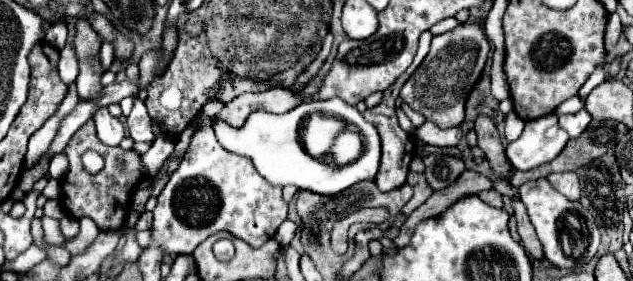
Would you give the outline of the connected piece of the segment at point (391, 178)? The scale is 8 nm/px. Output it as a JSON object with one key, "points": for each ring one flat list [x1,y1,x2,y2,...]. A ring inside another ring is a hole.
{"points":[[400,76,388,90,384,90,384,98,378,106,374,108,368,108,364,112,364,118,368,122,372,122,382,138,382,160,380,160,380,168,378,168,378,176,374,178,376,186,382,190,382,192,390,192,394,188,400,188,404,182,406,182,406,174,408,174,408,166,410,166,410,160,414,158,416,154,416,142,410,134,406,134,400,126,398,126,398,120,396,120,396,110,394,110,394,104,396,104,396,98,398,98,398,92,400,88,404,86,408,78]]}

